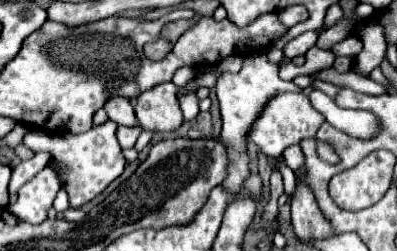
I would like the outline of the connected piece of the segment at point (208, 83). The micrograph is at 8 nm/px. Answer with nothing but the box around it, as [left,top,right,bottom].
[134,74,216,134]

